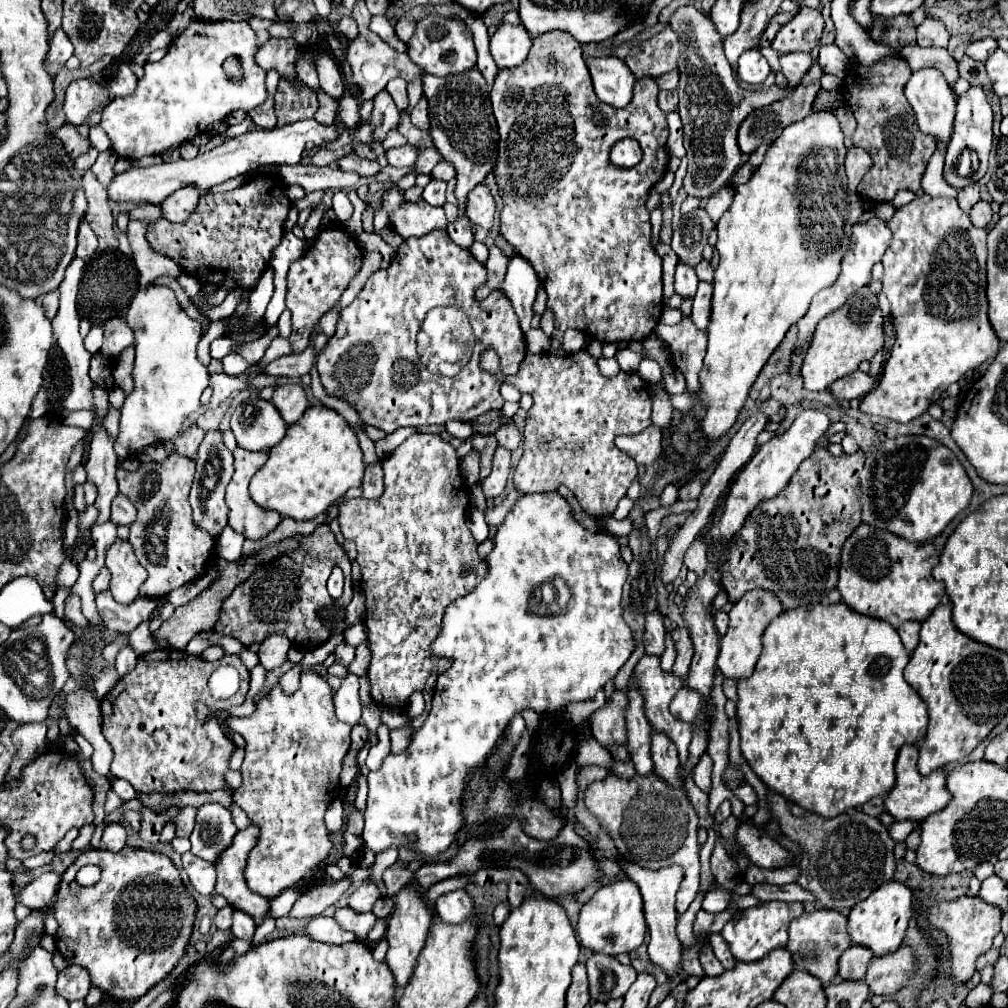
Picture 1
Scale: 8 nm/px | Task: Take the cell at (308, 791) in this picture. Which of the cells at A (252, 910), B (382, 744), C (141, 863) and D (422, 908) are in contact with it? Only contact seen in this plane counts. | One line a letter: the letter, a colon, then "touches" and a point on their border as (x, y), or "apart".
A: touches (246, 865)
B: apart
C: apart
D: apart

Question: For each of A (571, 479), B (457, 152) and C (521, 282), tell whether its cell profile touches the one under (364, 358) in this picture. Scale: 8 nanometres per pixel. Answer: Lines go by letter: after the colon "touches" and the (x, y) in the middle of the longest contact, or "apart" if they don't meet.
A: touches (499, 364)
B: touches (454, 241)
C: touches (513, 309)

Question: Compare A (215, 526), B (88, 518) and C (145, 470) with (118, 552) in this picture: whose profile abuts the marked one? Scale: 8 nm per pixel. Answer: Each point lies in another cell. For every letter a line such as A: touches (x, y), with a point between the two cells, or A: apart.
A: apart
B: apart
C: touches (140, 564)

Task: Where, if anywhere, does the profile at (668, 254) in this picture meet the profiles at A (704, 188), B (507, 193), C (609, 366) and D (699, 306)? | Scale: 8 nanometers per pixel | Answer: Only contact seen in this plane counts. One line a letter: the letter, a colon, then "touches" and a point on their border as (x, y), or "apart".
A: apart
B: touches (661, 270)
C: apart
D: apart

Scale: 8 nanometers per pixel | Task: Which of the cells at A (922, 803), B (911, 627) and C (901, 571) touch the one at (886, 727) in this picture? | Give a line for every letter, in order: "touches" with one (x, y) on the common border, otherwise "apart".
A: touches (909, 743)
B: touches (902, 641)
C: touches (867, 614)

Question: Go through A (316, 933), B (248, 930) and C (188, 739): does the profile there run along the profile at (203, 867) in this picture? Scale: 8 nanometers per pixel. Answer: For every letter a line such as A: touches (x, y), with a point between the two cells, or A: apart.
A: apart
B: apart
C: apart

